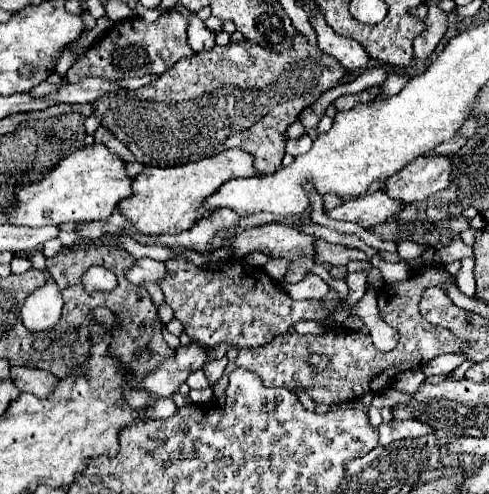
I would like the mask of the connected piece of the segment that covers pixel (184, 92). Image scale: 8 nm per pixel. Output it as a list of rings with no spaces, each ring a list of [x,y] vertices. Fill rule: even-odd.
[[[302,33],[294,37],[292,49],[286,53],[264,53],[260,45],[244,39],[224,47],[216,45],[210,51],[182,59],[154,83],[140,89],[118,89],[116,93],[106,93],[92,103],[92,115],[98,117],[100,125],[112,131],[114,137],[132,151],[136,161],[146,167],[184,165],[238,147],[254,155],[256,167],[262,175],[270,175],[282,167],[286,129],[298,119],[304,107],[314,103],[324,91],[340,85],[342,79],[344,69],[338,67],[330,55],[322,53],[318,47],[314,49]]]

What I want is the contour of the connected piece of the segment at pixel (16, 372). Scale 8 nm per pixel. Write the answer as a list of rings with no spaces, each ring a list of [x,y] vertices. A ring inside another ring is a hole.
[[[12,367],[10,377],[20,391],[34,393],[36,397],[44,397],[54,389],[54,381],[58,381],[50,371],[30,369],[30,367]]]

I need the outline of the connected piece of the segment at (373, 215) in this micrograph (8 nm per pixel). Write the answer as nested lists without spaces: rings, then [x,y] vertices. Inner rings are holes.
[[[376,191],[372,195],[350,199],[338,207],[326,211],[326,215],[336,221],[352,221],[364,229],[370,229],[374,225],[384,223],[392,215],[396,215],[400,211],[400,207],[402,207],[400,201],[390,199],[384,191]]]

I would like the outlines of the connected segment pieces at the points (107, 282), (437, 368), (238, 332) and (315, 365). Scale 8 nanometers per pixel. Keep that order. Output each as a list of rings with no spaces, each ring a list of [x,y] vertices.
[[[94,265],[82,275],[82,285],[84,285],[84,291],[88,291],[88,293],[92,293],[92,291],[112,291],[116,287],[116,283],[118,283],[116,275],[102,265]]]
[[[442,355],[442,357],[436,357],[432,361],[428,361],[422,371],[426,377],[434,377],[434,375],[446,375],[450,371],[454,371],[460,363],[464,361],[462,355]]]
[[[178,255],[166,259],[164,265],[166,275],[160,281],[164,301],[172,307],[174,317],[184,325],[190,339],[200,345],[216,347],[220,343],[232,343],[238,349],[252,349],[270,343],[298,321],[326,321],[332,315],[318,299],[294,301],[272,277],[268,277],[264,267],[254,267],[244,259],[228,259],[196,267],[186,255]]]
[[[310,355],[308,357],[308,365],[312,367],[312,373],[322,373],[328,369],[330,359],[326,355]]]

